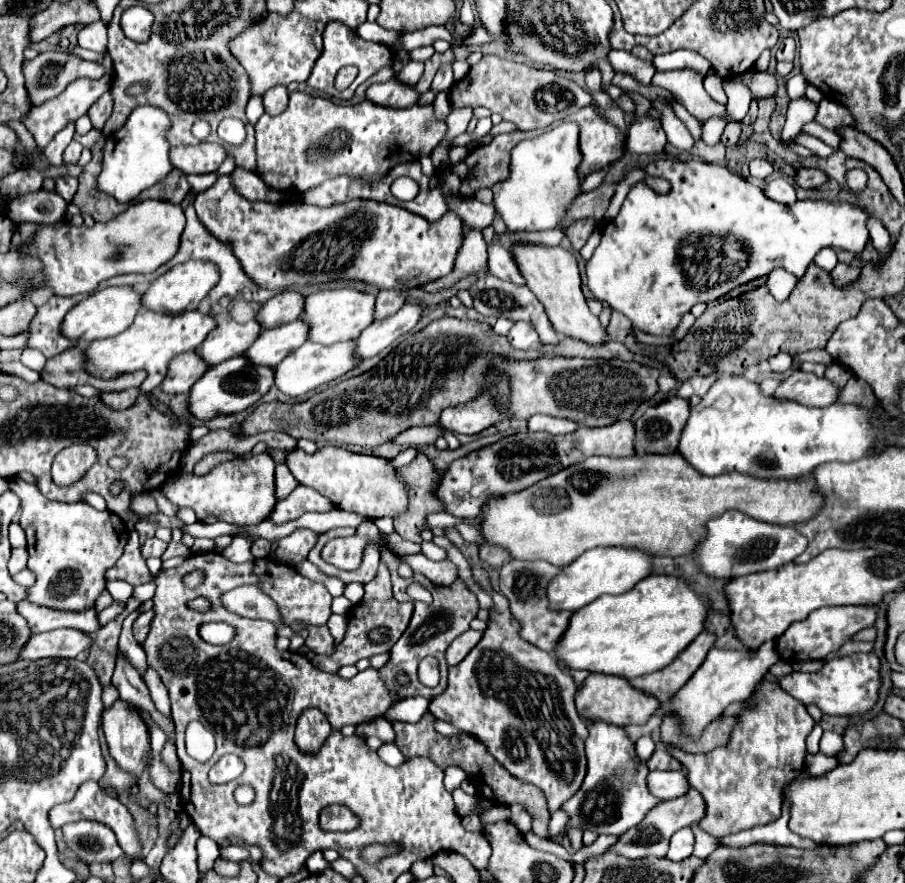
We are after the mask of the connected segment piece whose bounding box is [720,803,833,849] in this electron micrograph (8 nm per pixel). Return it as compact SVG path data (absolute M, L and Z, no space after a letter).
M783 803L782 815L776 821L770 821L766 825L756 825L748 831L722 837L722 845L732 845L732 847L744 847L744 845L754 845L754 843L772 843L772 845L782 845L782 847L798 847L798 849L818 849L819 847L833 847L828 843L814 843L810 839L802 839L794 835L788 829L790 818L790 804Z

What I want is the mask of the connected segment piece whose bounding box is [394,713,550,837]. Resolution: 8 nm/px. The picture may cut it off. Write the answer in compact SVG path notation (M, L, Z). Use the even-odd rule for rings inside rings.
M426 713L416 725L408 725L408 723L394 723L394 731L396 731L396 745L400 747L400 751L410 759L410 757L430 757L436 765L440 765L442 769L448 767L460 767L466 771L468 779L474 783L474 787L478 789L478 795L492 799L494 803L502 803L502 805L512 805L512 803L520 803L526 807L526 811L532 817L532 831L538 837L546 837L546 823L550 819L550 813L546 809L544 803L544 795L542 791L538 791L538 787L532 787L528 783L520 783L518 779L512 779L512 775L508 775L508 771L504 771L504 767L500 763L496 763L496 759L492 755L488 755L488 751L484 751L484 745L480 741L476 741L474 737L462 733L462 735L442 735L434 729L434 715Z

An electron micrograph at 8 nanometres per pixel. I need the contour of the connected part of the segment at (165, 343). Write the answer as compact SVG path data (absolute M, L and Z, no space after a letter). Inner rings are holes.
M140 311L136 315L134 323L126 331L122 331L116 337L92 341L86 347L84 369L92 377L98 377L98 379L116 379L124 373L144 369L144 371L148 371L148 389L142 387L142 391L152 391L164 379L168 359L172 359L176 353L194 351L214 327L216 327L214 317L204 315L200 311L188 311L188 313L180 313L180 315ZM92 353L96 353L96 357L92 357Z

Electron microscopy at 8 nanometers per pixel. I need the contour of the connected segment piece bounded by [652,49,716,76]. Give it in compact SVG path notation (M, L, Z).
M678 49L668 55L656 55L652 59L656 65L656 71L668 71L668 69L694 69L700 75L709 76L716 74L711 63L700 54L687 49Z

